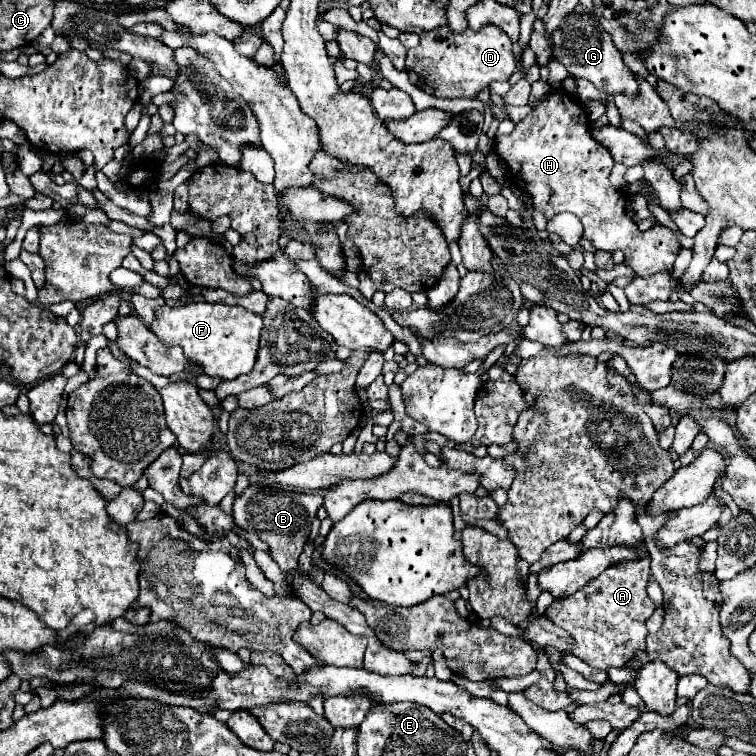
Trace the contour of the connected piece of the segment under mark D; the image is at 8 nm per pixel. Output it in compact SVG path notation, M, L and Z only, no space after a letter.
M448 26L420 34L420 44L408 50L406 72L410 82L434 98L476 98L492 80L508 80L516 70L512 42L504 30L484 26L480 32L452 32Z

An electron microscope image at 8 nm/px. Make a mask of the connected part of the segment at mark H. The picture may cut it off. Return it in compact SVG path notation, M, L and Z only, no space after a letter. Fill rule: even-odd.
M562 90L548 94L510 134L496 136L494 150L508 164L514 184L532 196L534 206L542 210L546 218L560 212L576 214L584 226L582 236L598 250L622 250L626 256L624 264L628 264L636 276L648 278L672 270L682 248L680 242L666 226L656 224L654 228L640 232L630 220L626 214L626 196L608 180L614 160L604 146L592 140L588 116L578 100Z

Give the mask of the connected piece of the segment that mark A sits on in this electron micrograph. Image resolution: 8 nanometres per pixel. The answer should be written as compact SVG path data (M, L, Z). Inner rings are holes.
M650 558L610 566L572 596L566 596L564 600L554 600L554 604L546 610L546 616L574 636L574 656L598 670L608 670L612 664L620 668L638 650L646 648L646 618L656 608L646 594L648 576Z

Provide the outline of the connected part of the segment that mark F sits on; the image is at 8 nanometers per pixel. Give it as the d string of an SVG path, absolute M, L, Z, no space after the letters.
M188 304L188 306L158 306L150 324L152 332L168 346L180 346L190 360L200 362L204 374L234 380L252 372L258 352L258 338L262 330L262 316L248 312L242 306L226 304Z

